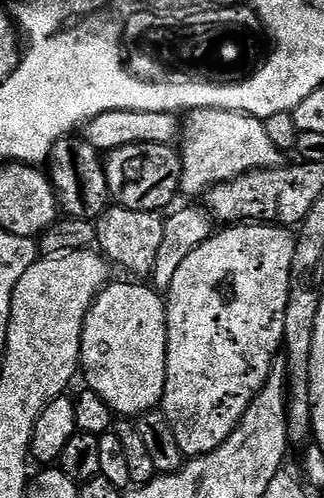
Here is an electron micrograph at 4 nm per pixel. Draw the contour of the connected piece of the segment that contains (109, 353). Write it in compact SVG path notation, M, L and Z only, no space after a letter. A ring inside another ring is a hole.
M112 281L95 297L87 313L81 336L82 377L87 377L86 389L97 392L105 404L119 416L150 414L163 401L167 375L167 303L164 295L150 285L138 286L138 281Z

